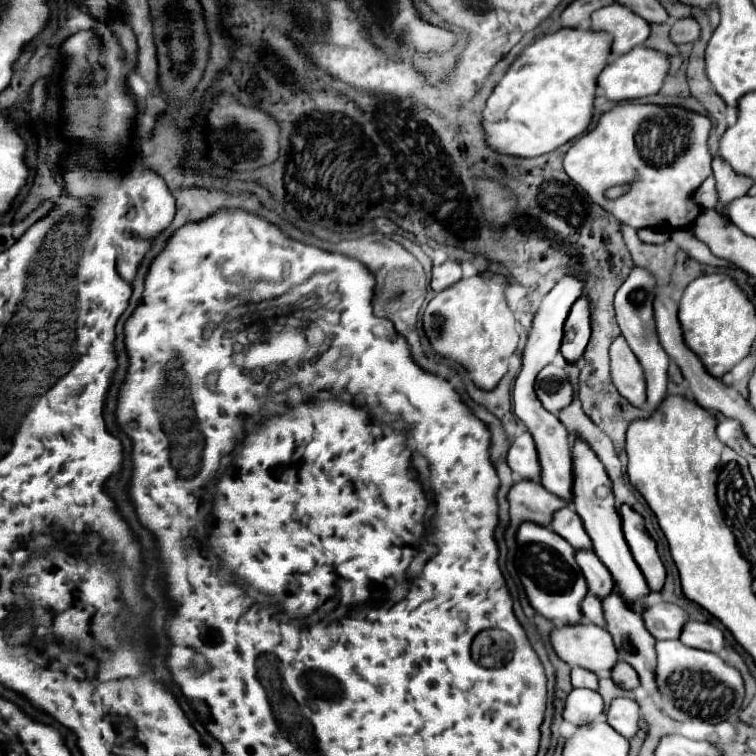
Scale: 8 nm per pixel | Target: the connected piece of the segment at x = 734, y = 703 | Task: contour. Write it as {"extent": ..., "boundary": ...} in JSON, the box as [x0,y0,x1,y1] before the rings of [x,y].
{"extent":[654,640,744,724],"boundary":[[[680,640],[656,642],[656,654],[658,666],[654,672],[654,680],[658,684],[658,696],[662,700],[662,712],[666,716],[674,720],[696,716],[716,724],[726,720],[726,716],[732,718],[740,712],[744,700],[742,676],[720,656],[706,650],[686,648]]]}

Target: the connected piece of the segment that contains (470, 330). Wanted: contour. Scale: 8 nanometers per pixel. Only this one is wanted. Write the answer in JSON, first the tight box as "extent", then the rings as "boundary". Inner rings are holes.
{"extent":[422,276,518,390],"boundary":[[[472,276],[436,294],[422,316],[422,328],[436,354],[464,366],[470,380],[482,390],[494,390],[508,372],[510,356],[518,344],[516,318],[504,298],[504,276]]]}

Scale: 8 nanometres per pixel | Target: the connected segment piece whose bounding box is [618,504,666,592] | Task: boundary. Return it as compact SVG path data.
M624 504L618 508L618 514L622 520L622 532L624 532L626 544L632 552L634 562L638 564L640 572L644 574L648 588L652 592L660 592L664 586L664 580L666 580L666 572L664 572L662 560L658 558L656 542L648 534L642 516L638 512L634 512L634 508Z

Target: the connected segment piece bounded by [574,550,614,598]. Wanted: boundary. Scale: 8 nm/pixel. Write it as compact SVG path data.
M592 550L590 552L576 552L574 558L576 558L576 564L580 566L580 570L586 578L588 590L592 594L602 598L614 590L614 580L610 576L608 568L598 560L598 556Z

